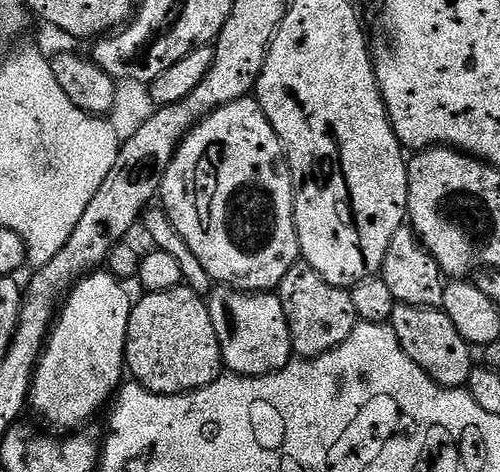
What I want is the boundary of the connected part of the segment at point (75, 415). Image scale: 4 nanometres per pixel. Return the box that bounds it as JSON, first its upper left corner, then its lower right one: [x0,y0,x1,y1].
[29,272,134,432]

